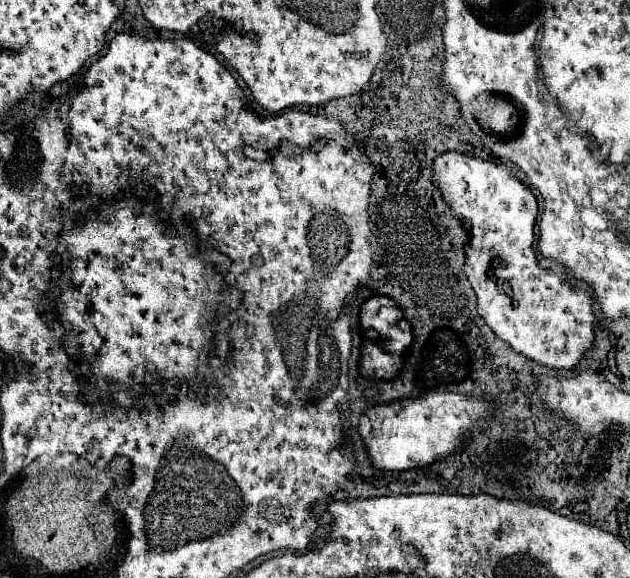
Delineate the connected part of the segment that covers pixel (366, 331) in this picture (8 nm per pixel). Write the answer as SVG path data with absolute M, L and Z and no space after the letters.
M372 296L360 306L360 328L362 328L362 356L360 374L376 380L390 380L402 368L402 354L412 344L412 328L402 320L402 310L394 300L386 296Z

